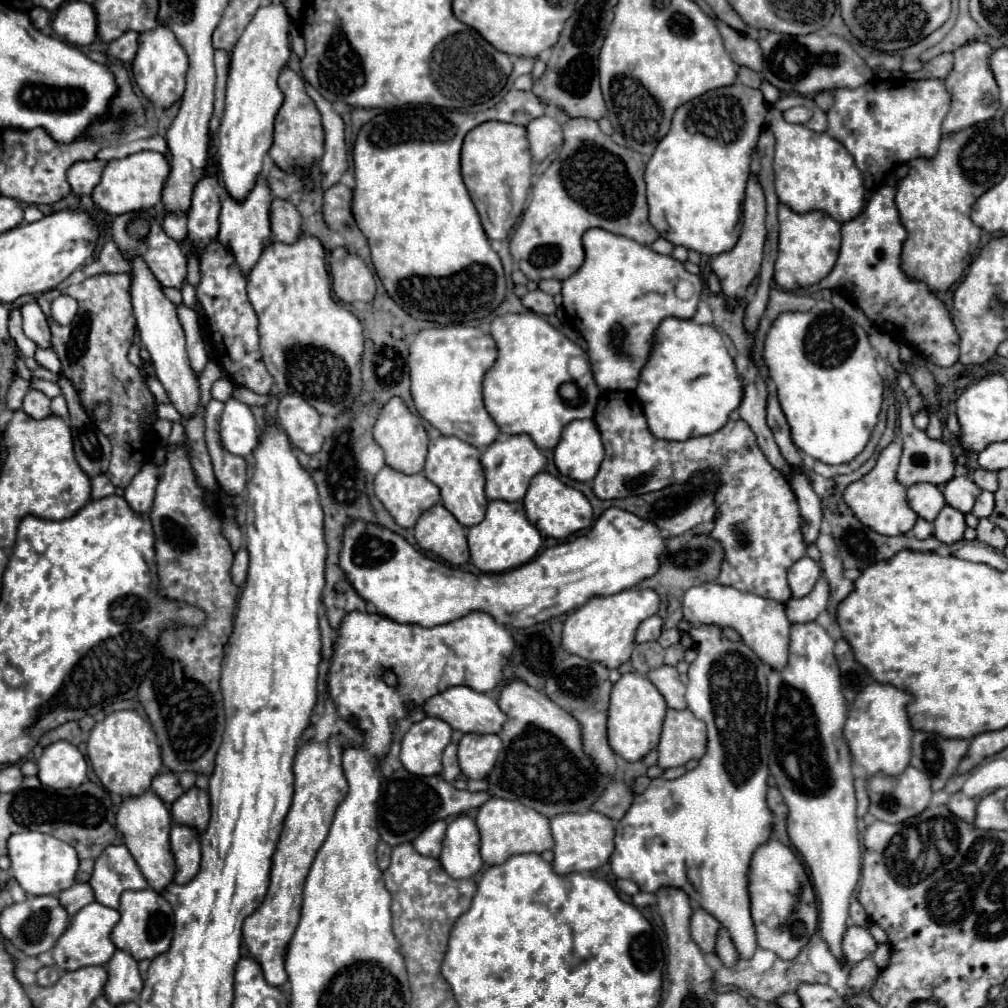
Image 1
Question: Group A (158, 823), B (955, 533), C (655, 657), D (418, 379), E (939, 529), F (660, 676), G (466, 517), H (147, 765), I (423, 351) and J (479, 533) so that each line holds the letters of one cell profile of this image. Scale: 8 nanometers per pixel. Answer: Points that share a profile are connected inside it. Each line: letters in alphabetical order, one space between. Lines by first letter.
A
B E
C
D I
F
G
H
J

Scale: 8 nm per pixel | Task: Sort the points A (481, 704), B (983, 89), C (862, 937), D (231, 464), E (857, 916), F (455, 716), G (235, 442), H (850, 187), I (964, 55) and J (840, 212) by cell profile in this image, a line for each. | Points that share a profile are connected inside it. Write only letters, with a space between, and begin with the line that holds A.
A F
B I
C
D
E
G
H J

